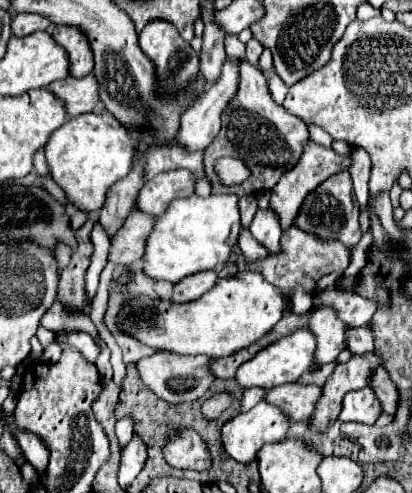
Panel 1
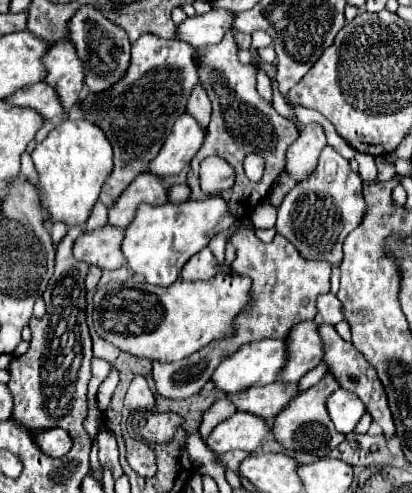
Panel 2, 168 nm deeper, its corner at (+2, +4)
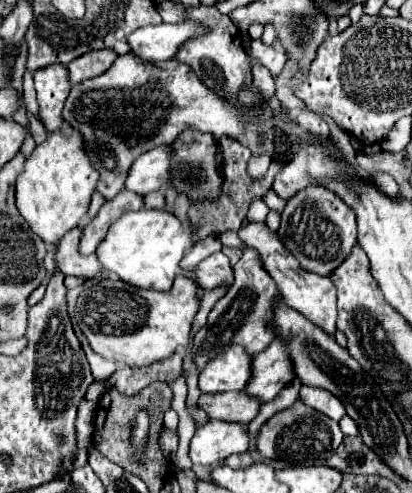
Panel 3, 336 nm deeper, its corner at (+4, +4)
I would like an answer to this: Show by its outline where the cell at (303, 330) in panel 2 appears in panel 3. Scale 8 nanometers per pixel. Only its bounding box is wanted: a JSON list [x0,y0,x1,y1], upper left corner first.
[243,341,293,403]

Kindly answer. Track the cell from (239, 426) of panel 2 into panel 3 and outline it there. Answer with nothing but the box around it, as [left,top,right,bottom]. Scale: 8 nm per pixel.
[189,421,249,465]

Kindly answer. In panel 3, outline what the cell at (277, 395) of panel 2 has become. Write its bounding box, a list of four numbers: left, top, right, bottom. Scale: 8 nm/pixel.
[197,393,261,425]

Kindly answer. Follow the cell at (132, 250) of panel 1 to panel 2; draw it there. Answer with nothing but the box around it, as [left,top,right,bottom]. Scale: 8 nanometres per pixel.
[73,225,125,269]

